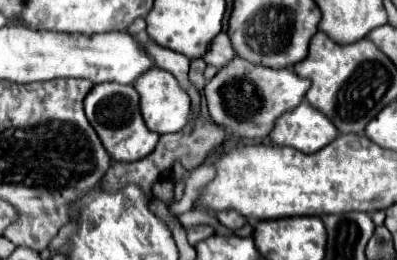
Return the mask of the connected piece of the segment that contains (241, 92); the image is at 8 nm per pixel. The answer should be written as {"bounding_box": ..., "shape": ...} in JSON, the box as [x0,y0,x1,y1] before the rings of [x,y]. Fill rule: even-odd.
{"bounding_box":[205,57,311,139],"shape":[[[235,57],[205,85],[205,99],[215,123],[227,127],[237,137],[265,139],[269,129],[273,129],[275,119],[303,101],[309,85],[311,83],[293,73],[293,69],[269,69]]]}

